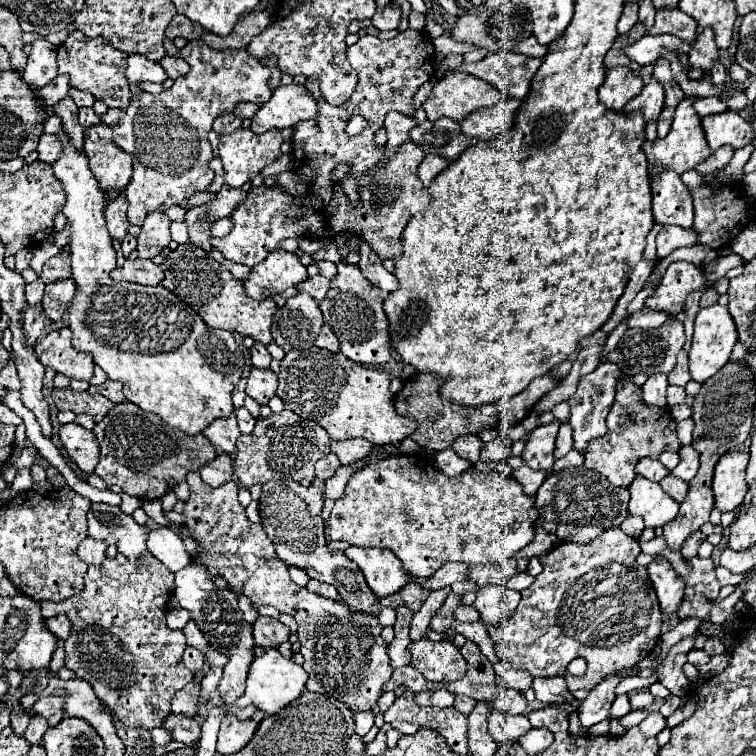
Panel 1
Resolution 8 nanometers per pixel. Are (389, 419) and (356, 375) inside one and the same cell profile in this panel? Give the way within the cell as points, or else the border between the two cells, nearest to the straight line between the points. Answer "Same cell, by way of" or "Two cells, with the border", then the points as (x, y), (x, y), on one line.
Same cell, by way of (376, 396)

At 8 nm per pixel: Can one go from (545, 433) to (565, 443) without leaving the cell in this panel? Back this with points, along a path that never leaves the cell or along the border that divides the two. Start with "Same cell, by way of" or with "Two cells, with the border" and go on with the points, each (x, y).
Two cells, with the border (556, 459), (554, 457), (555, 440), (562, 423)

